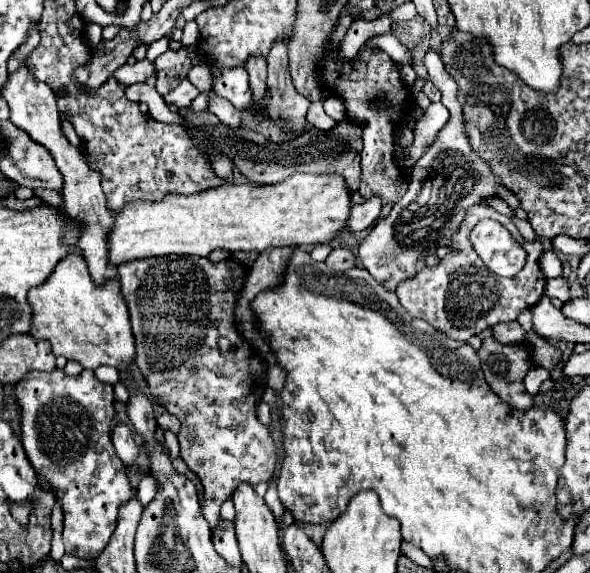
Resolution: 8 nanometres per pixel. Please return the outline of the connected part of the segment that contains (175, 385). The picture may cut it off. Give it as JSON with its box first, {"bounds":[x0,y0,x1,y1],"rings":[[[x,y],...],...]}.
{"bounds":[118,256,276,528],"rings":[[[158,256],[158,258],[144,258],[144,260],[130,260],[118,266],[118,274],[120,274],[120,286],[122,286],[122,296],[128,304],[128,312],[130,312],[130,324],[132,324],[132,332],[134,332],[134,340],[136,340],[136,356],[134,362],[140,368],[142,376],[148,382],[148,390],[154,396],[154,400],[164,406],[170,414],[174,414],[180,422],[182,422],[182,430],[178,434],[178,442],[180,442],[180,458],[186,462],[186,466],[196,472],[196,476],[202,482],[204,488],[204,496],[200,502],[202,508],[202,516],[208,520],[210,528],[214,528],[220,520],[220,506],[224,500],[228,500],[234,492],[234,488],[240,482],[250,482],[250,484],[260,484],[260,482],[268,482],[274,474],[274,464],[276,464],[276,452],[274,452],[274,440],[272,434],[268,430],[268,426],[260,424],[256,418],[256,404],[262,398],[264,390],[266,390],[266,364],[252,354],[252,348],[248,346],[248,342],[240,336],[238,328],[234,326],[234,306],[238,300],[238,292],[240,286],[246,278],[246,270],[244,266],[232,262],[232,260],[222,260],[218,264],[212,264],[208,258],[190,258],[184,262],[180,262],[180,256]]]}

